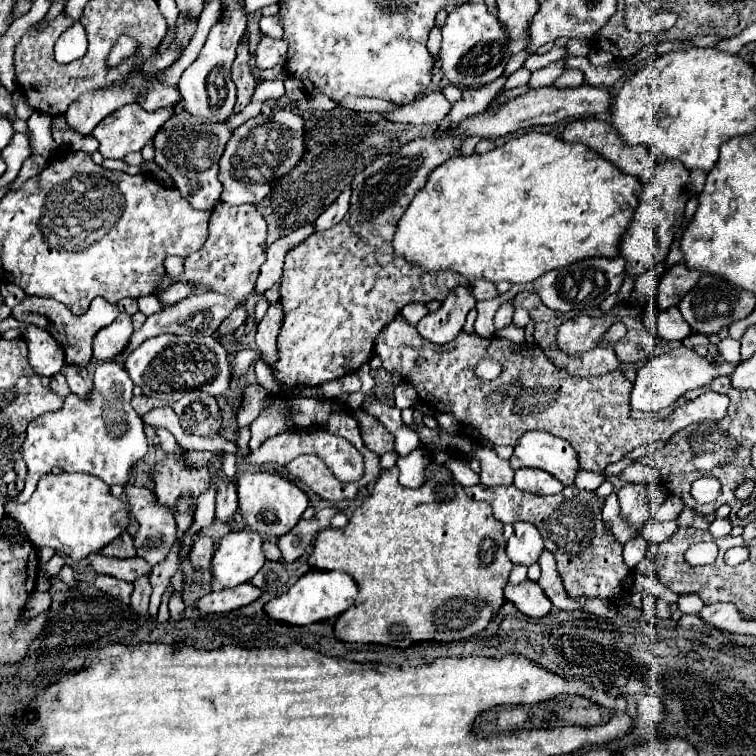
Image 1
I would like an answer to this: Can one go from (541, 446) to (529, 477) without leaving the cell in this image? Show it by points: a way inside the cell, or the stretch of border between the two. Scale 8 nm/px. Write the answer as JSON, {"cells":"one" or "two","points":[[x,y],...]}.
{"cells":"two","points":[[514,471],[521,468],[538,468],[558,478],[564,484],[564,487]]}

